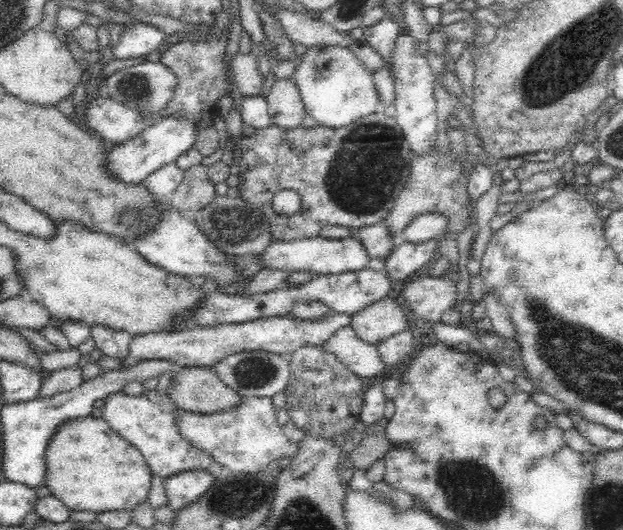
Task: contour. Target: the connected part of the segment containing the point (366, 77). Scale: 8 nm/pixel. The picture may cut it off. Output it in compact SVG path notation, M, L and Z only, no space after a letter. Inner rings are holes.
M312 45L298 57L296 64L292 81L300 92L306 113L314 117L318 126L344 127L383 109L373 74L365 70L351 47Z

